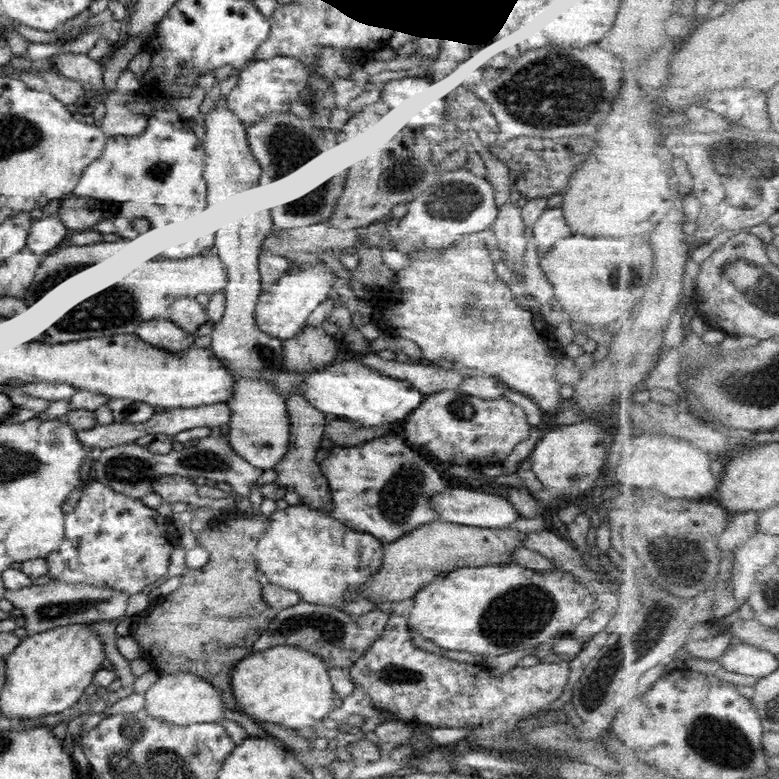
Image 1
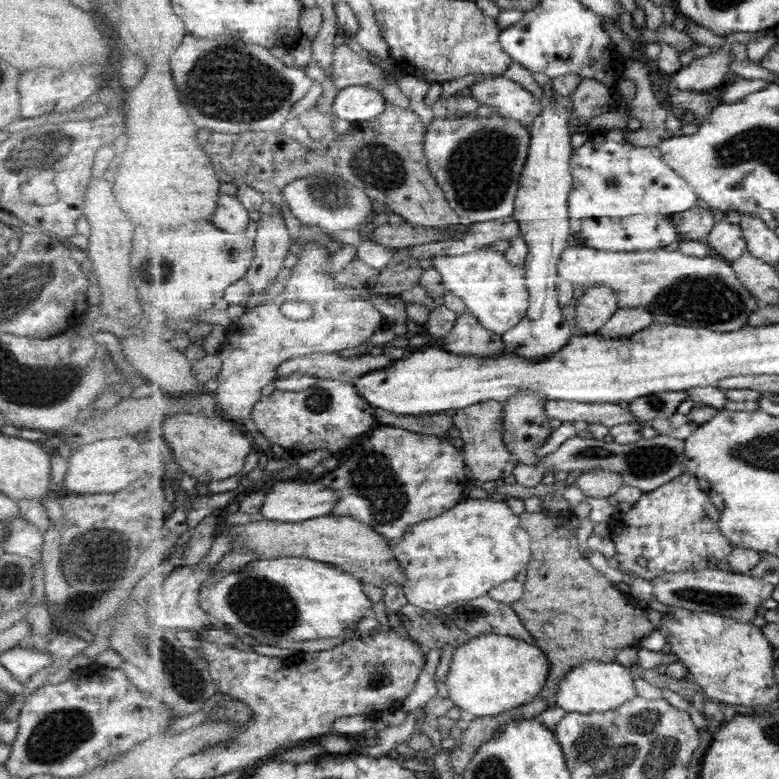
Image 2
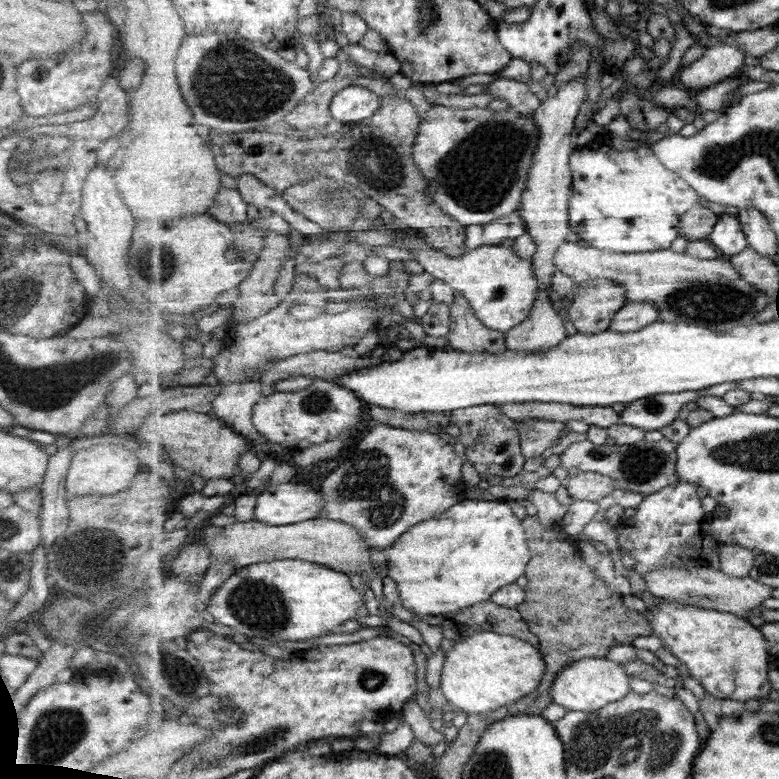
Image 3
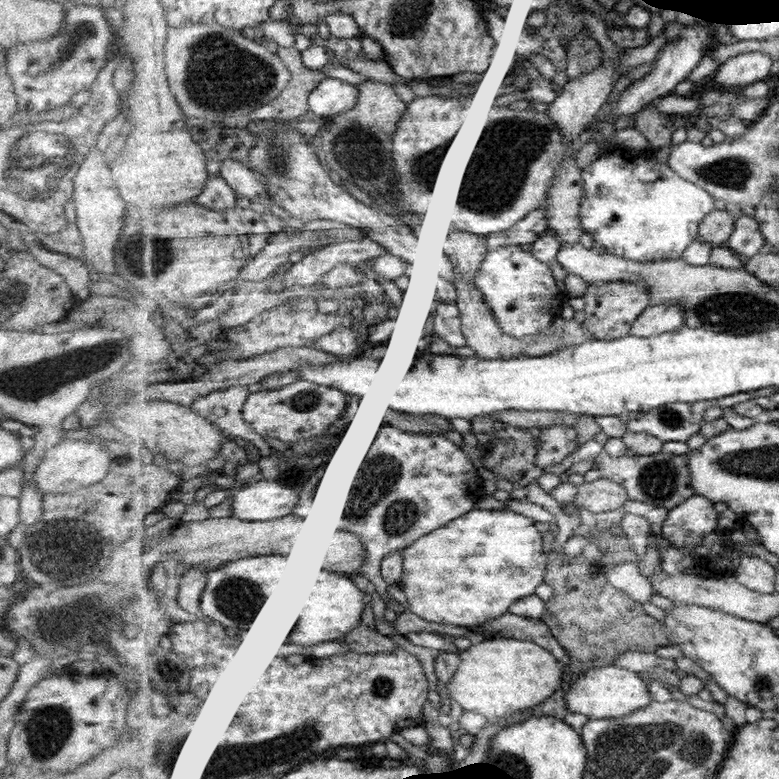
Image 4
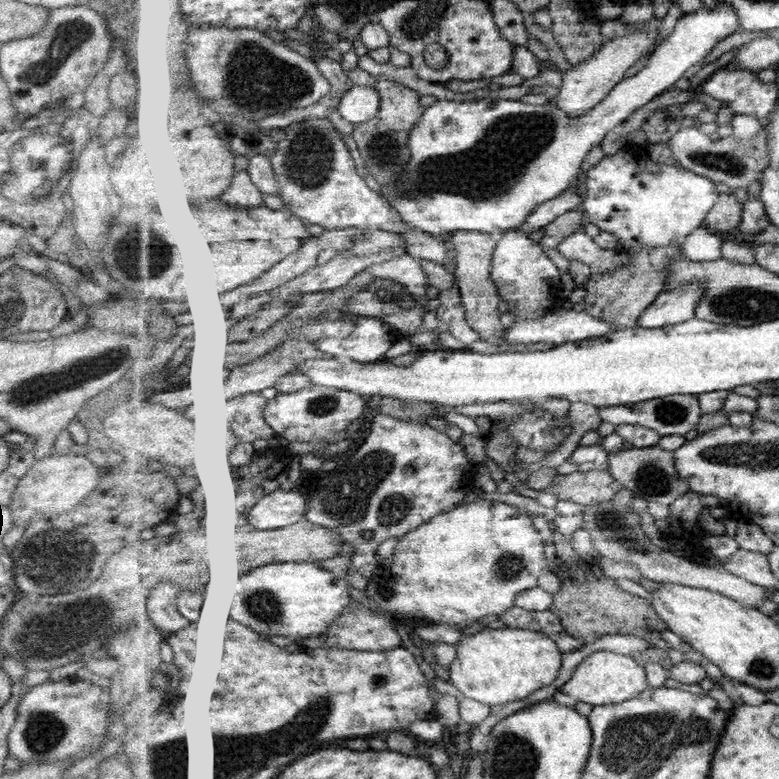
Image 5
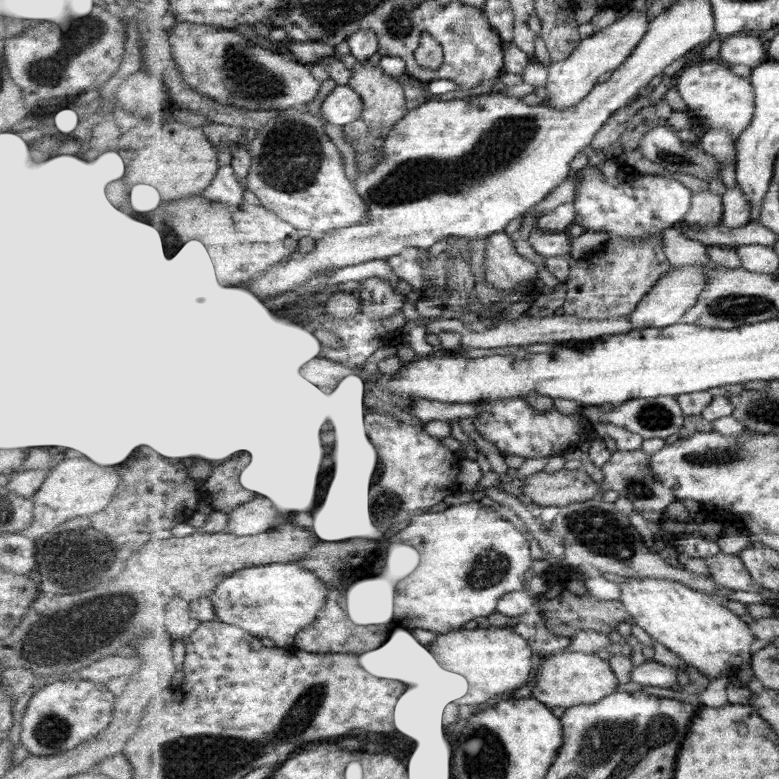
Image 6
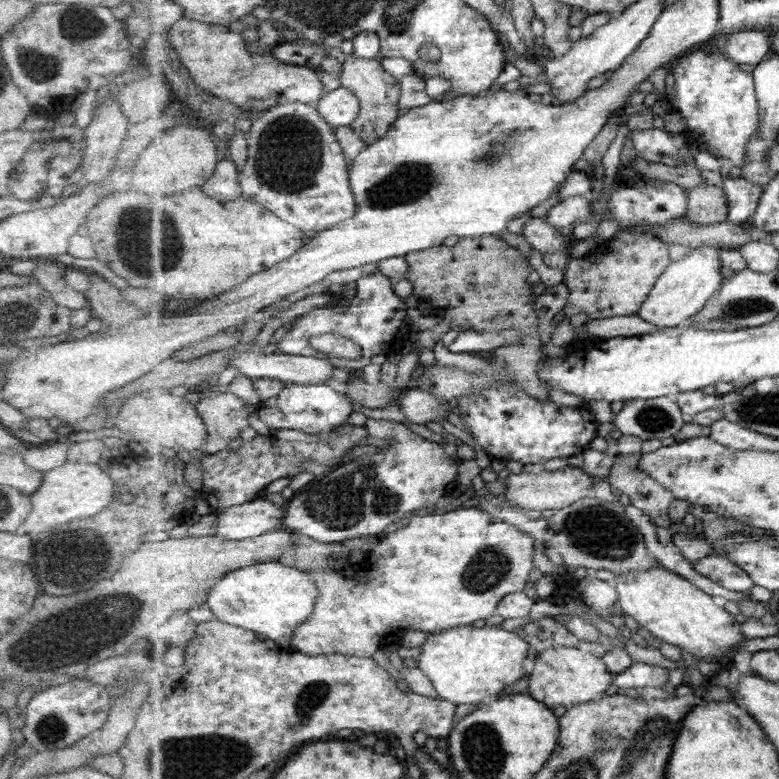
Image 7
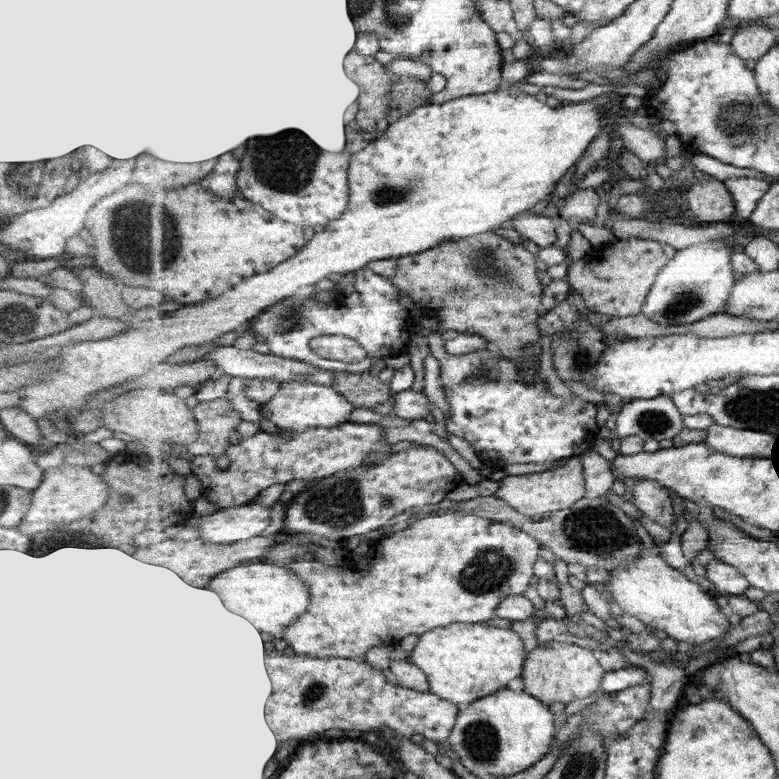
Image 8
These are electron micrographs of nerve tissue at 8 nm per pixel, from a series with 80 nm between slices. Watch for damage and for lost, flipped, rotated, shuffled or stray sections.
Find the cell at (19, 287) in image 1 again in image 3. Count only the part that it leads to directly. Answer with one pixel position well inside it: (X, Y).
(764, 274)

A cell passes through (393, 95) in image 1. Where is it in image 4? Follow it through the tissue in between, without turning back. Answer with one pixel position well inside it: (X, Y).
(336, 96)

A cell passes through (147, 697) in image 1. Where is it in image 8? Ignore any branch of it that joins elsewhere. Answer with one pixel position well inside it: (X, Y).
(555, 672)

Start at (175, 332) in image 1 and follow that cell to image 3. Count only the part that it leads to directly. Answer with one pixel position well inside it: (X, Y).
(635, 316)

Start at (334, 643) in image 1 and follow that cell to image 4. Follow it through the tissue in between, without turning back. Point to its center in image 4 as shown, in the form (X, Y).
(512, 626)

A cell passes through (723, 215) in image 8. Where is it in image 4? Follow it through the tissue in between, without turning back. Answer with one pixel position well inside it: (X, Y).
(717, 229)

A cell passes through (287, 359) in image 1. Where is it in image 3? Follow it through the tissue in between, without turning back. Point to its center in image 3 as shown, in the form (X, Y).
(468, 335)

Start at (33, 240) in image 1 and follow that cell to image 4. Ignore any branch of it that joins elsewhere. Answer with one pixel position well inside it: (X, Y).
(747, 241)

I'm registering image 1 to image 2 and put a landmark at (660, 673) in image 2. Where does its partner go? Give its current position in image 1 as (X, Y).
(123, 681)

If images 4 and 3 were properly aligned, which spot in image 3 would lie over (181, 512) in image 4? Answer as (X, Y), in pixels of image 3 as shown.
(199, 520)

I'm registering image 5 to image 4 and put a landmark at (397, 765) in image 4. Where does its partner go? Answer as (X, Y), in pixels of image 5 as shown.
(401, 757)

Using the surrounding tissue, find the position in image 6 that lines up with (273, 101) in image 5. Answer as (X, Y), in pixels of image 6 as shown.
(256, 102)

